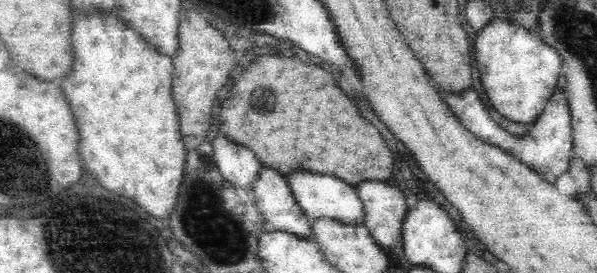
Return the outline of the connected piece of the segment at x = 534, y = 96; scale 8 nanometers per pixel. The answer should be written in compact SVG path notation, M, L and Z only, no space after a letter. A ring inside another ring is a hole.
M495 19L477 31L474 56L490 105L510 122L532 124L542 114L564 69L562 56L544 42L539 28L527 29Z

